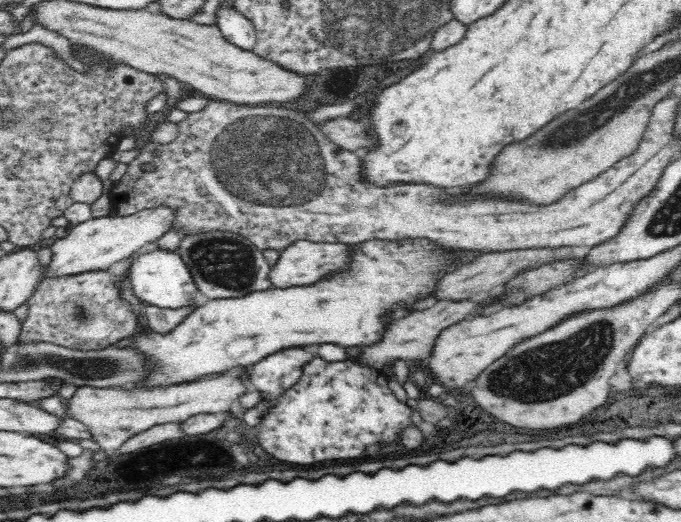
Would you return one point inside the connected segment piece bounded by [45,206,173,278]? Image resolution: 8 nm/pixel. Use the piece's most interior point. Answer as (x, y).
(92, 246)

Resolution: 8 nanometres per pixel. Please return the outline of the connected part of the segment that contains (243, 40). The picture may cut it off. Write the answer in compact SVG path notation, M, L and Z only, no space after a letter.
M225 2L217 12L217 26L228 42L242 50L252 52L256 46L257 34L250 20L236 13L232 6Z

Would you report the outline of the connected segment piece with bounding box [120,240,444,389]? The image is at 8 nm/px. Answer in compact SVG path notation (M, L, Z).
M368 240L354 246L358 246L354 248L358 252L352 256L356 262L350 276L338 276L308 288L275 286L242 298L211 299L194 307L182 322L164 334L139 321L144 302L136 296L132 284L124 282L120 293L131 305L136 322L129 348L141 354L143 375L134 384L120 387L168 388L198 382L232 368L249 368L266 355L295 346L316 347L326 342L346 348L372 344L372 340L380 338L380 316L384 310L428 296L438 278L432 270L444 262L438 258L438 248L428 242L388 244L385 240Z

